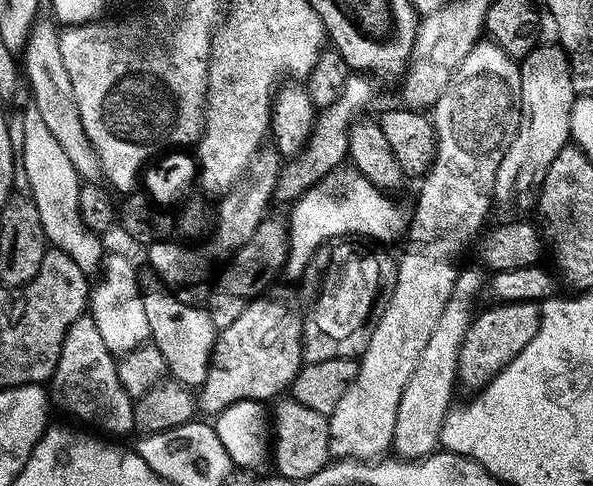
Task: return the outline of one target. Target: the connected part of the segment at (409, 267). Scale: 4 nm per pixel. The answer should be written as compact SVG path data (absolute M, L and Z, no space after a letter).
M484 38L473 46L466 58L457 67L452 80L435 105L430 108L430 119L436 132L436 156L431 168L419 181L420 197L416 200L416 209L412 208L406 235L409 244L404 253L398 256L396 285L392 295L387 297L384 309L380 312L380 321L372 328L368 336L368 345L364 353L358 356L360 369L355 382L342 394L338 406L334 406L329 422L329 450L336 458L355 458L369 462L383 457L384 451L392 448L392 435L398 418L398 402L402 402L402 390L414 374L414 366L422 355L426 342L446 302L456 285L458 267L456 259L464 252L464 247L481 235L480 227L488 216L488 207L493 207L494 182L498 166L504 157L504 151L516 129L520 127L520 64L506 50L502 50L491 40Z

